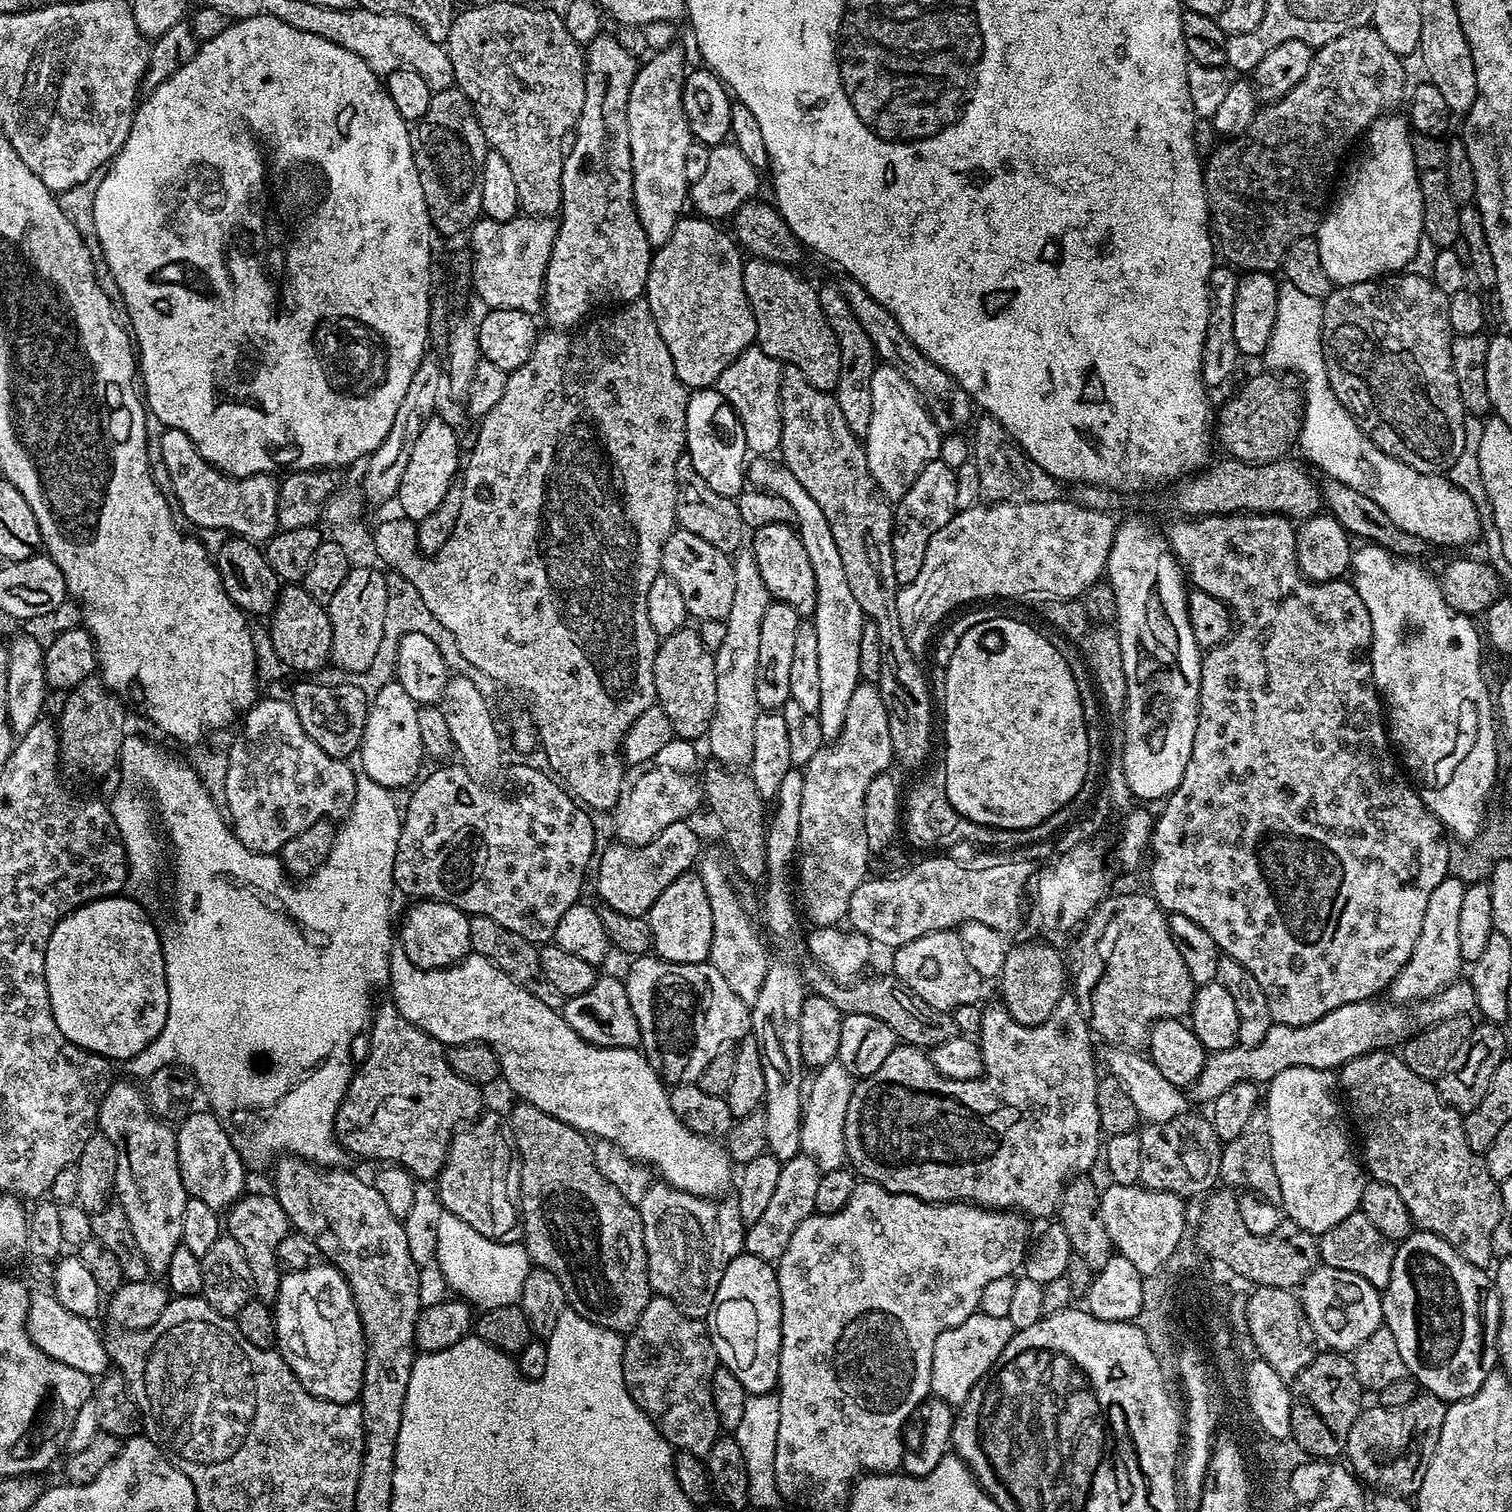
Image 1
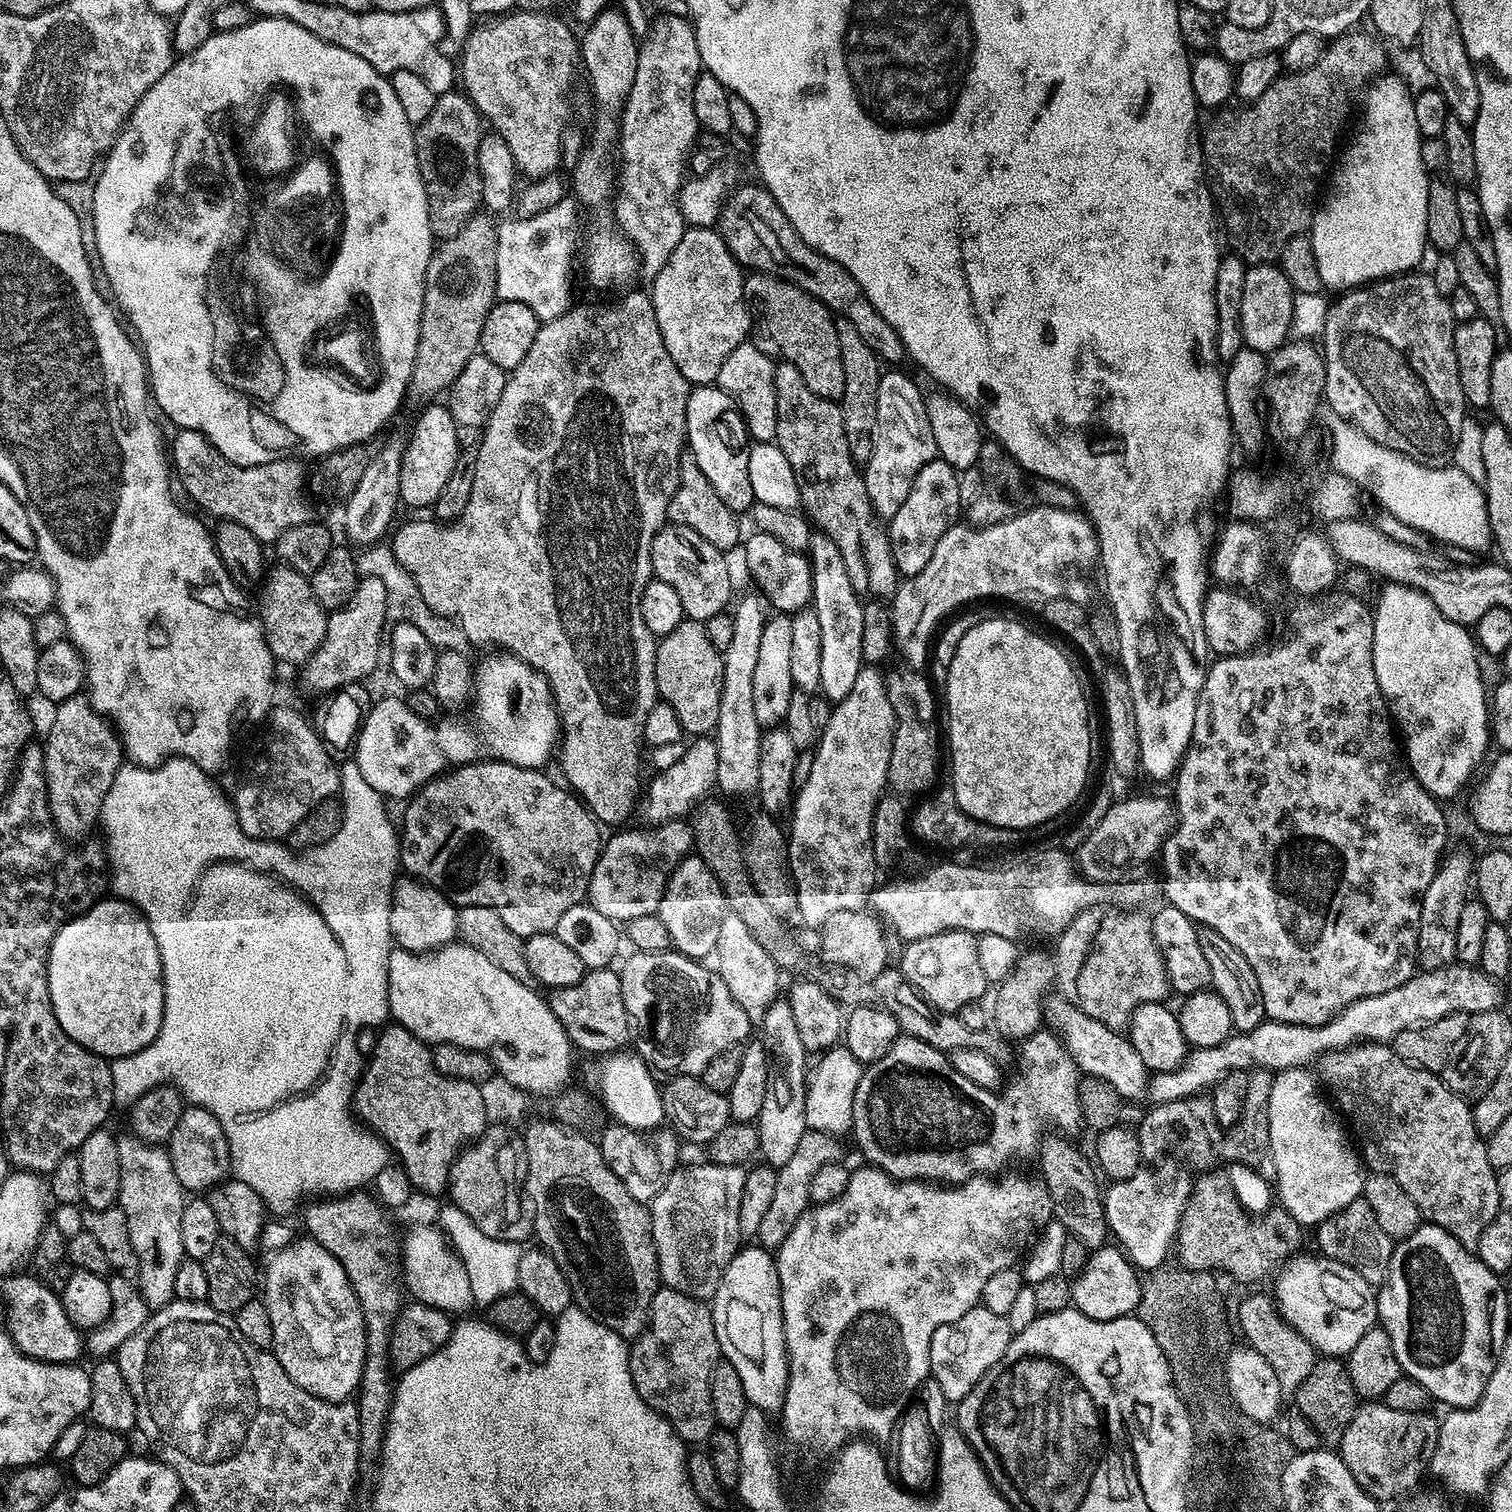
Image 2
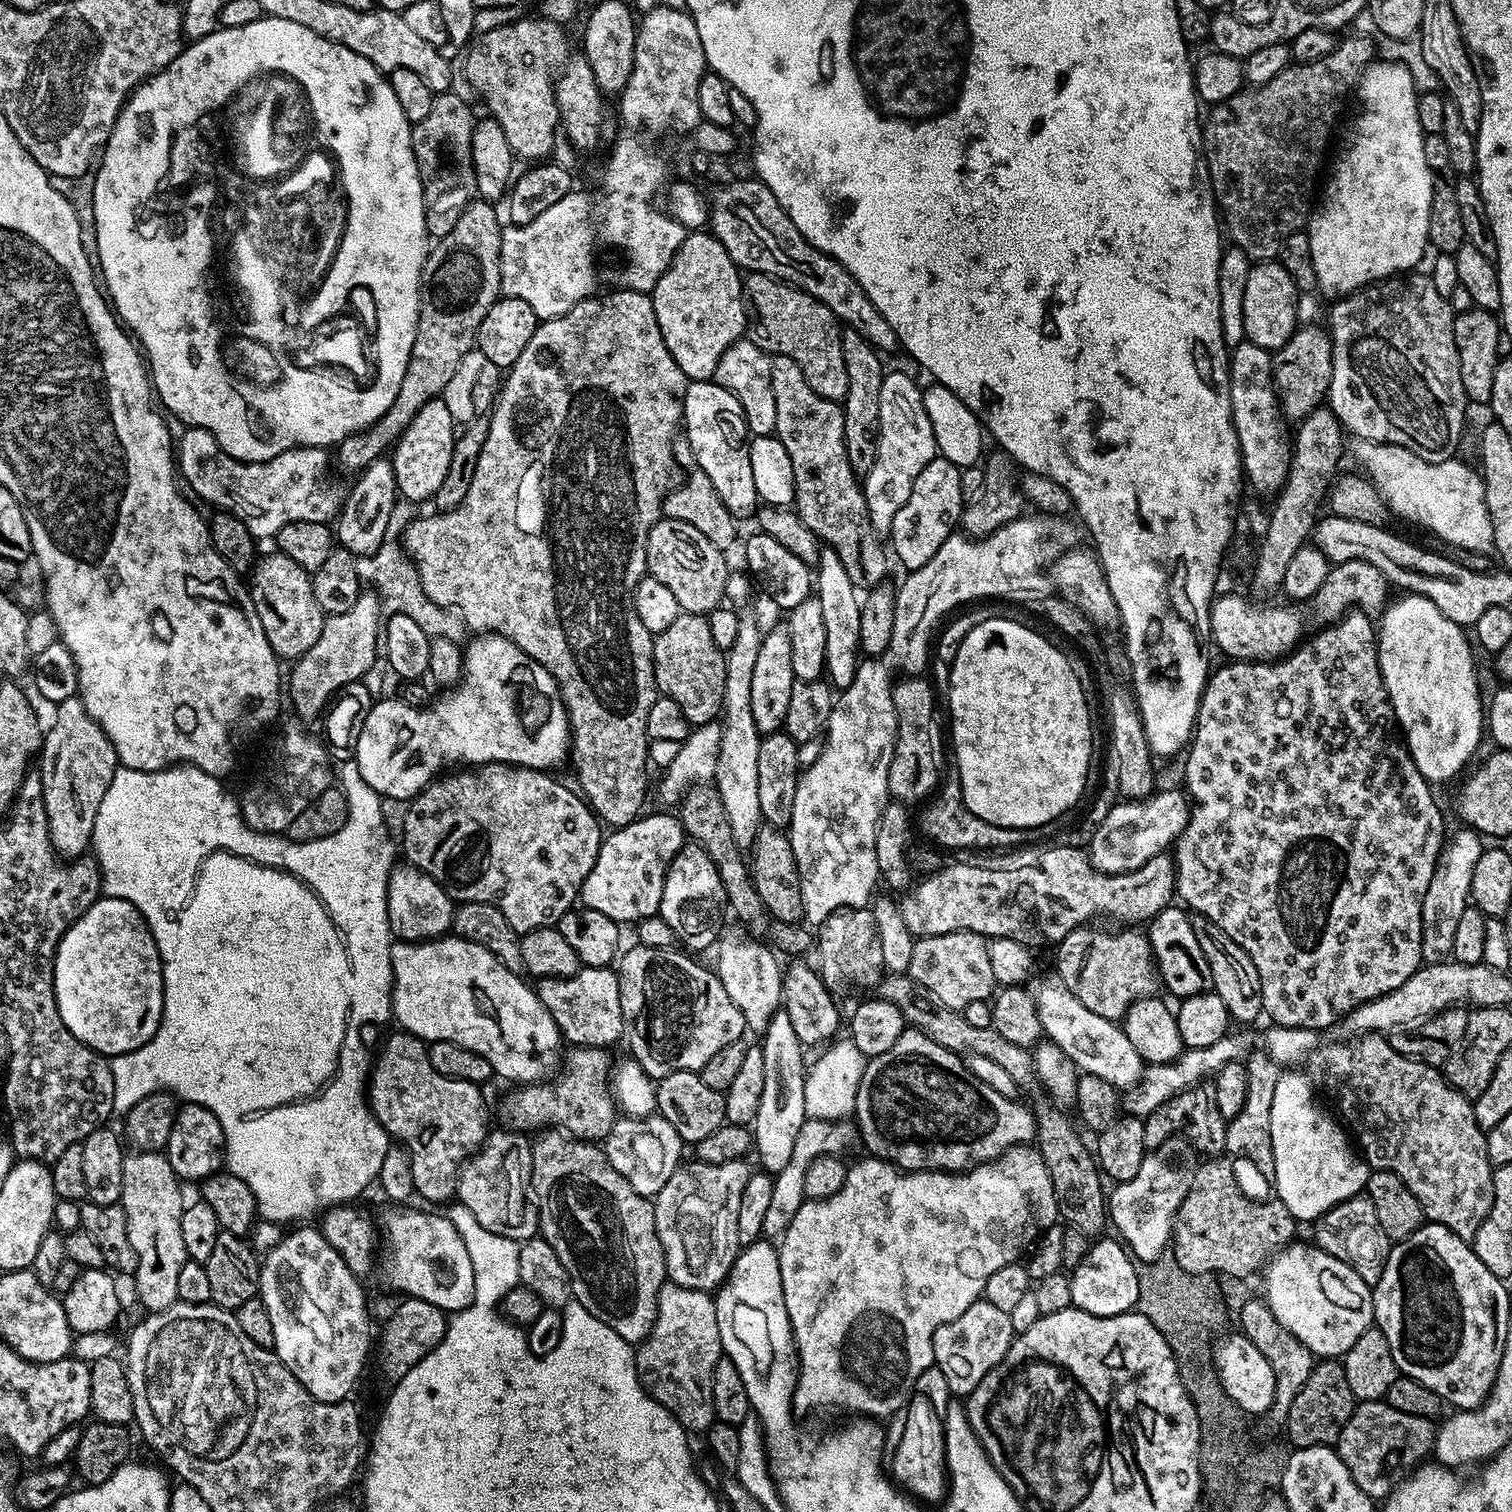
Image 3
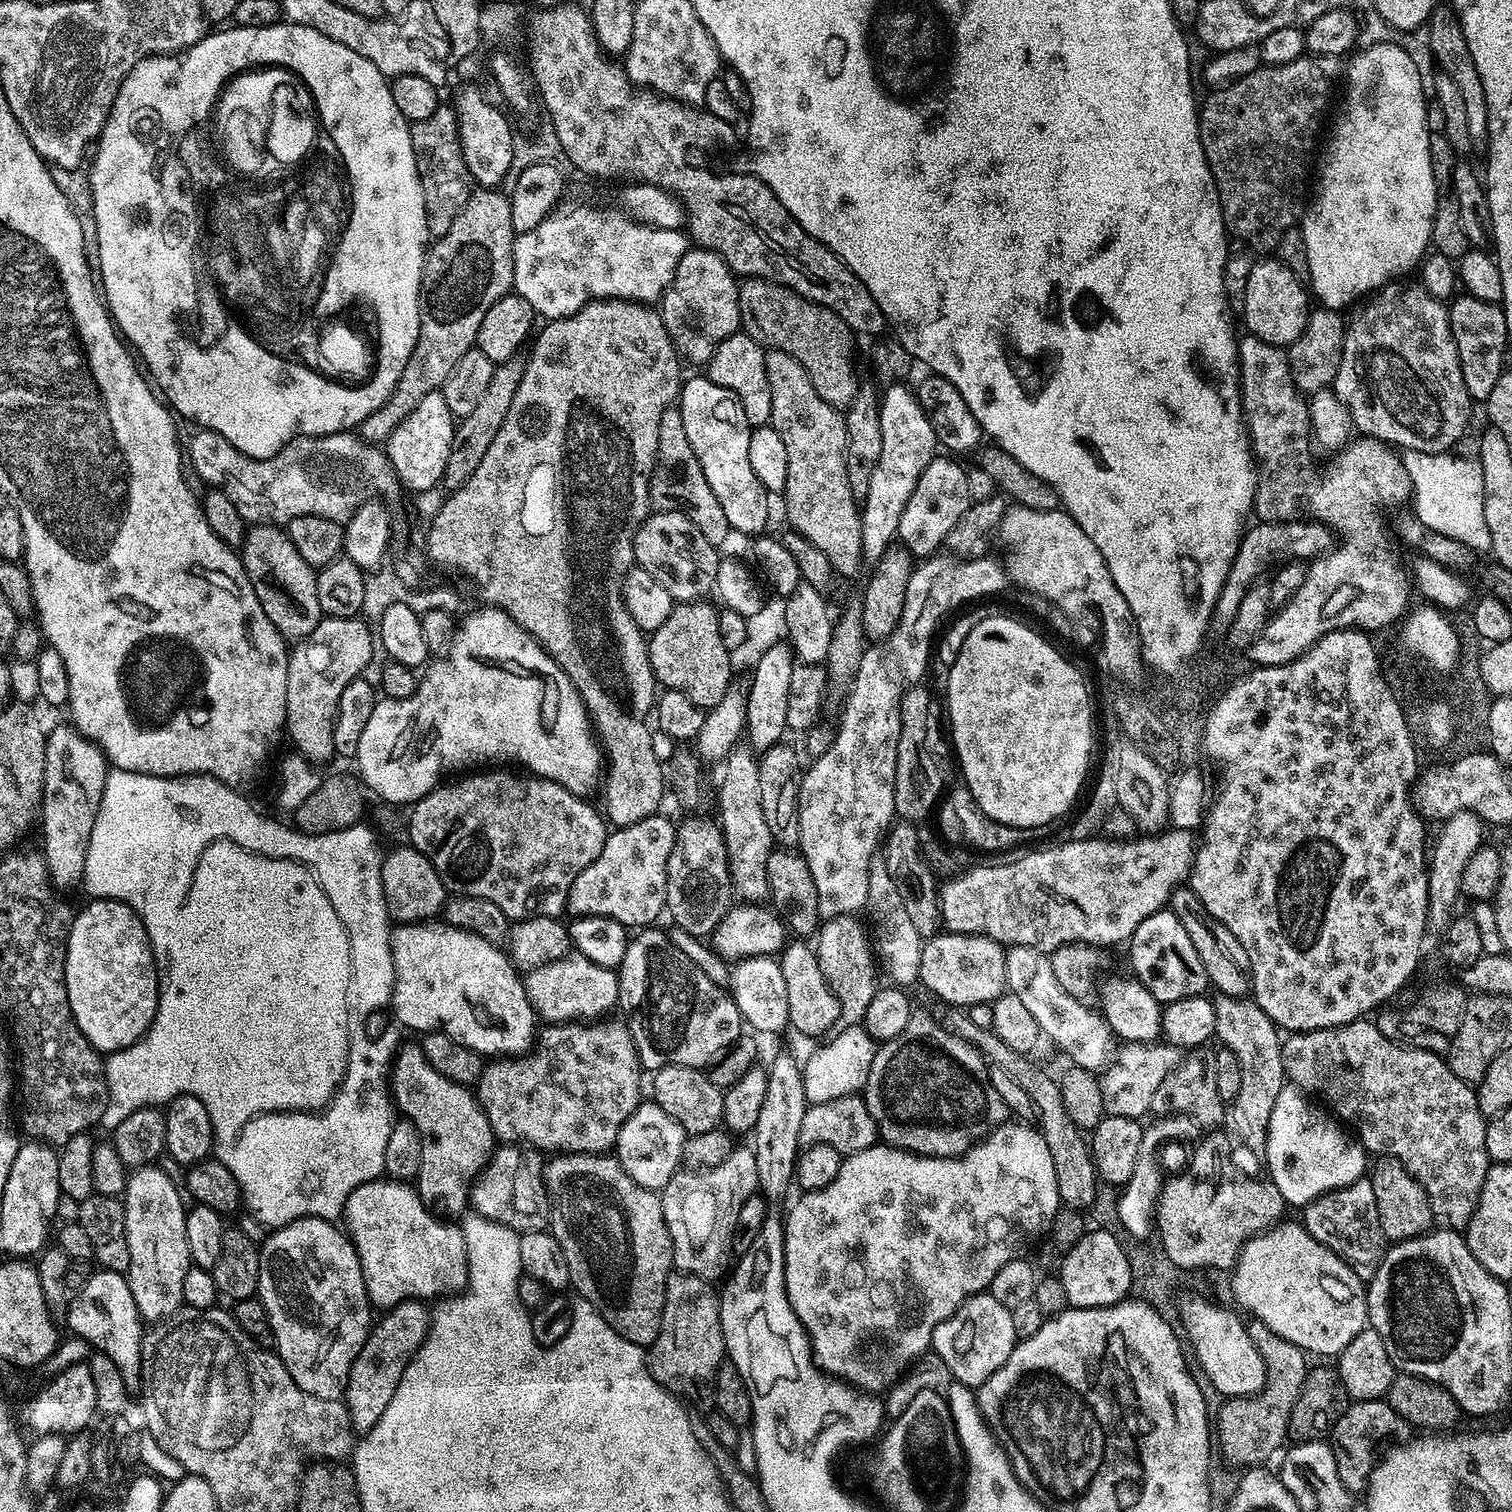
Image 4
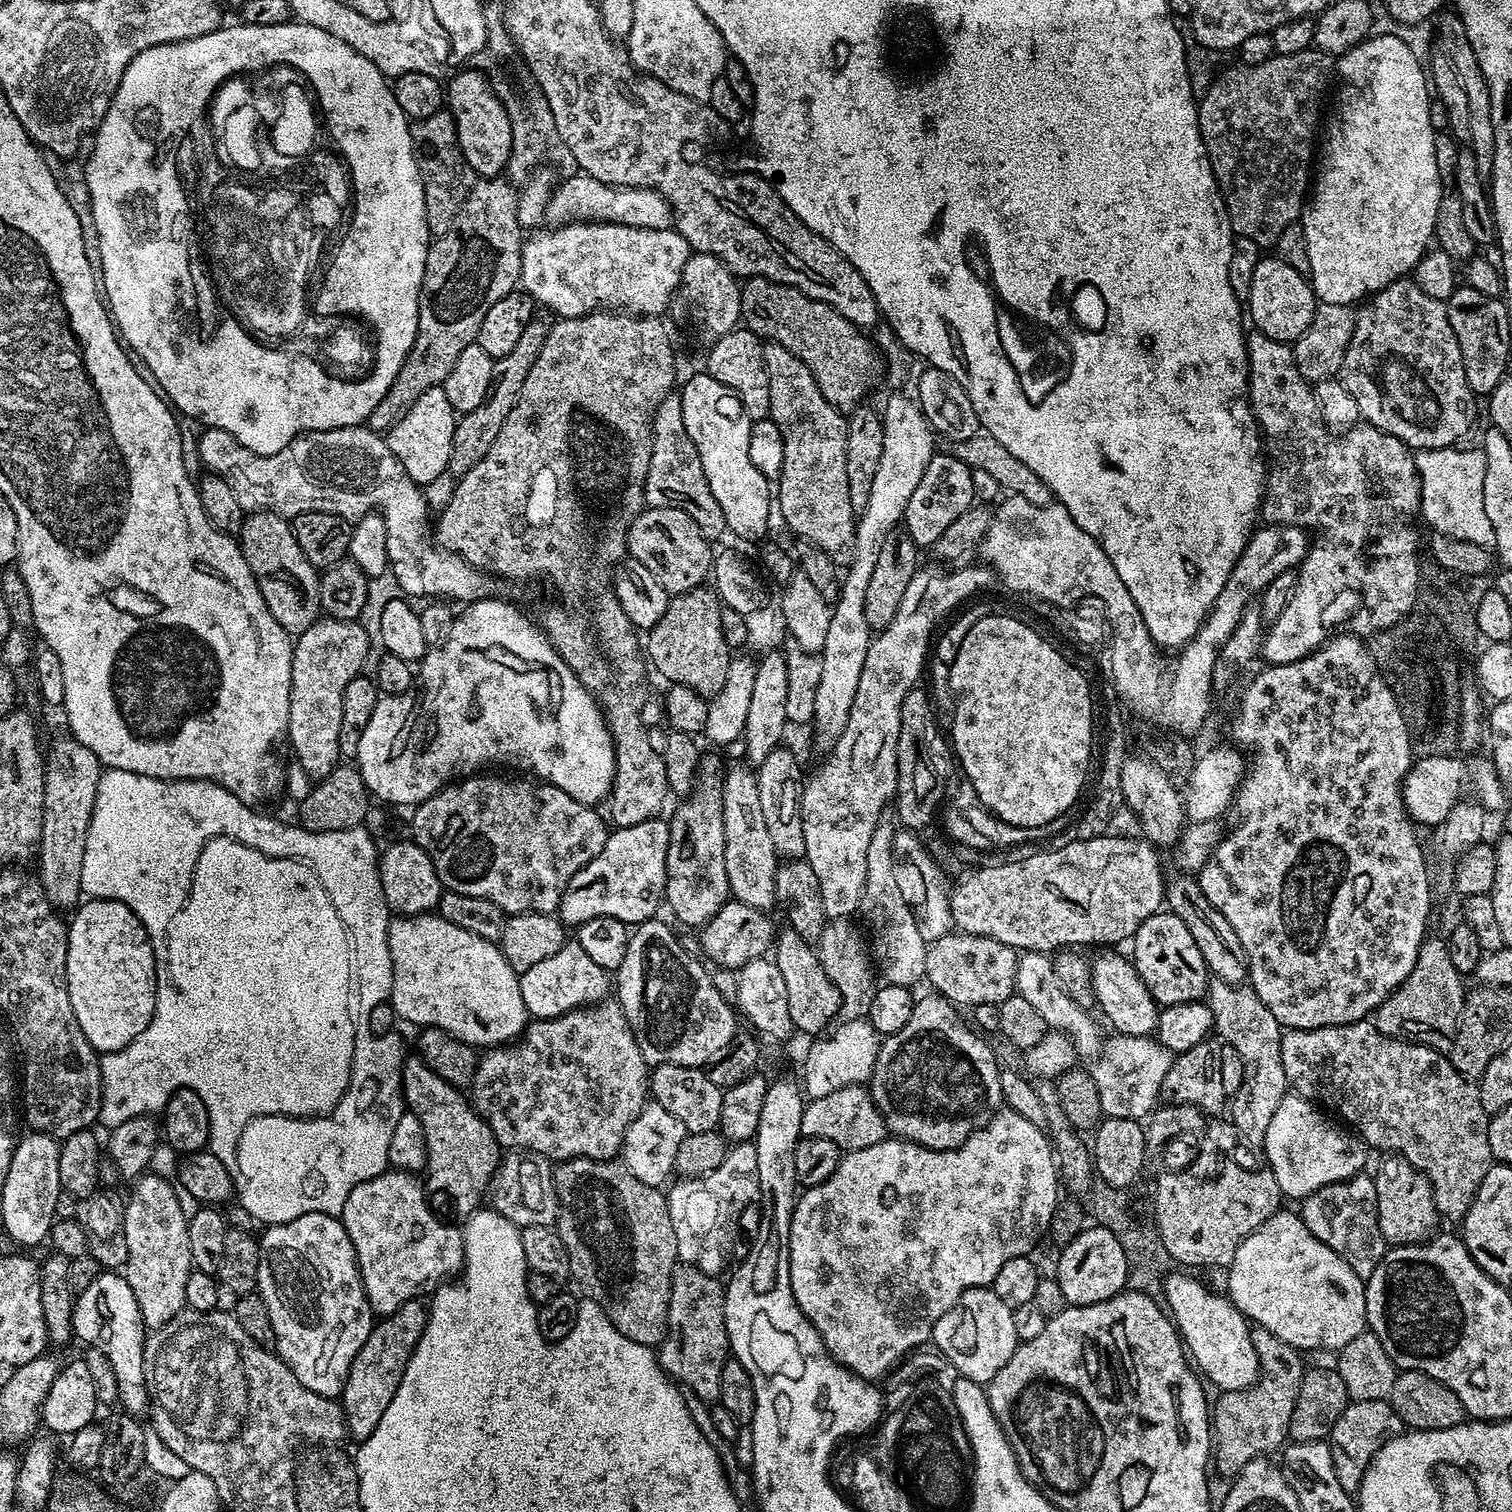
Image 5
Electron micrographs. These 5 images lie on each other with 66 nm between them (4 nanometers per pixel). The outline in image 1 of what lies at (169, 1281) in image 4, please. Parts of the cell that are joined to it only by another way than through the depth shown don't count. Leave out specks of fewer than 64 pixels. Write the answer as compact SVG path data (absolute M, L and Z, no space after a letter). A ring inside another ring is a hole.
M116 1082L108 1089L100 1103L98 1132L108 1138L117 1150L115 1199L122 1206L122 1210L126 1210L126 1218L130 1218L130 1230L134 1230L138 1250L142 1250L142 1258L146 1258L149 1273L160 1278L165 1275L167 1267L170 1266L170 1258L181 1245L182 1213L186 1210L189 1194L183 1188L182 1178L179 1176L178 1150L173 1125L163 1124L165 1121L150 1107L145 1093L140 1093L135 1088L137 1085L132 1084Z

